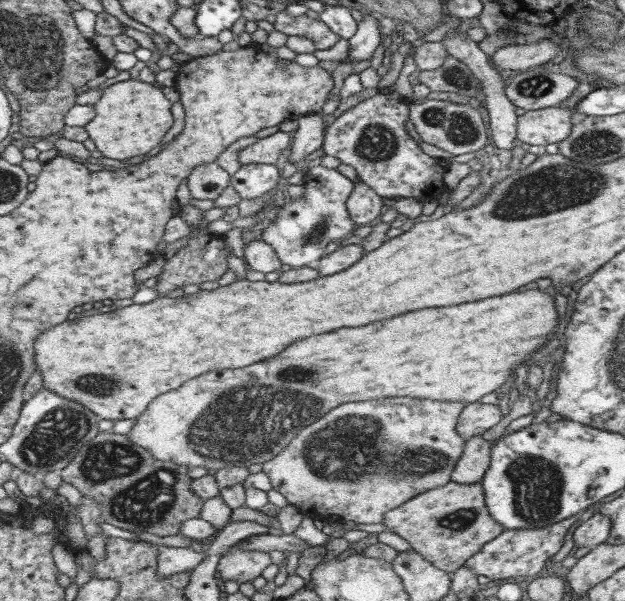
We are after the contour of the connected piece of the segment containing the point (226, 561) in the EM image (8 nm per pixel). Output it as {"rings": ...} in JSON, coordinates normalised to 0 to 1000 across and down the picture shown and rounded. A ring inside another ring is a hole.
{"rings":[[[371,913],[354,923],[346,940],[346,953],[352,952],[358,968],[378,965],[387,970],[410,963],[432,938],[430,918]]]}

